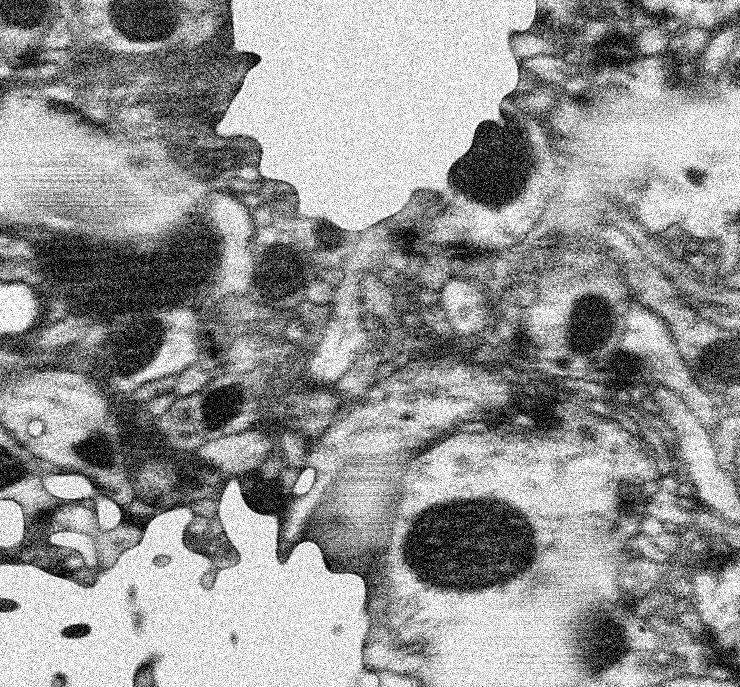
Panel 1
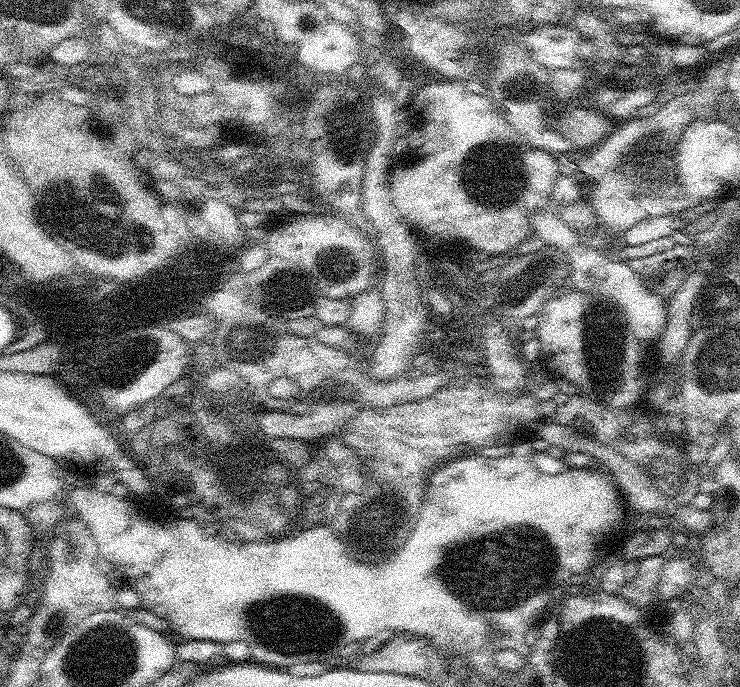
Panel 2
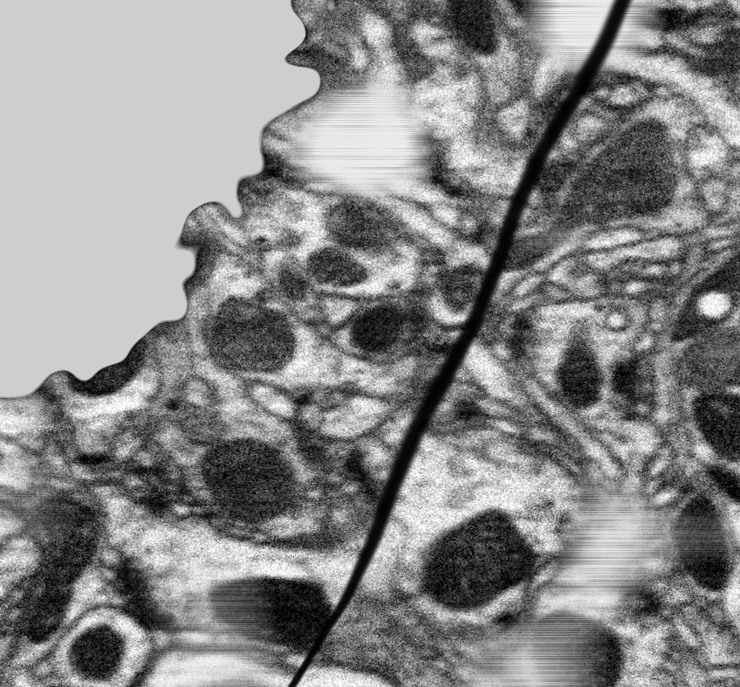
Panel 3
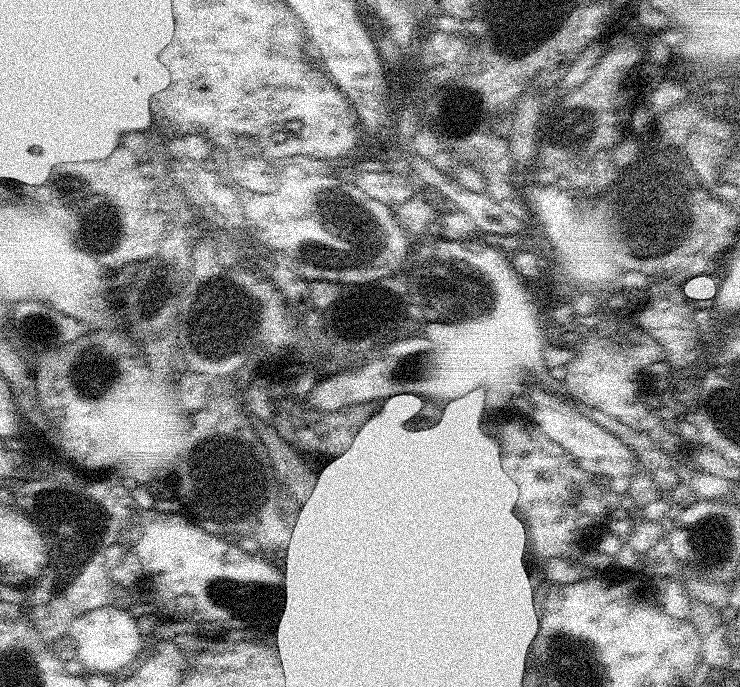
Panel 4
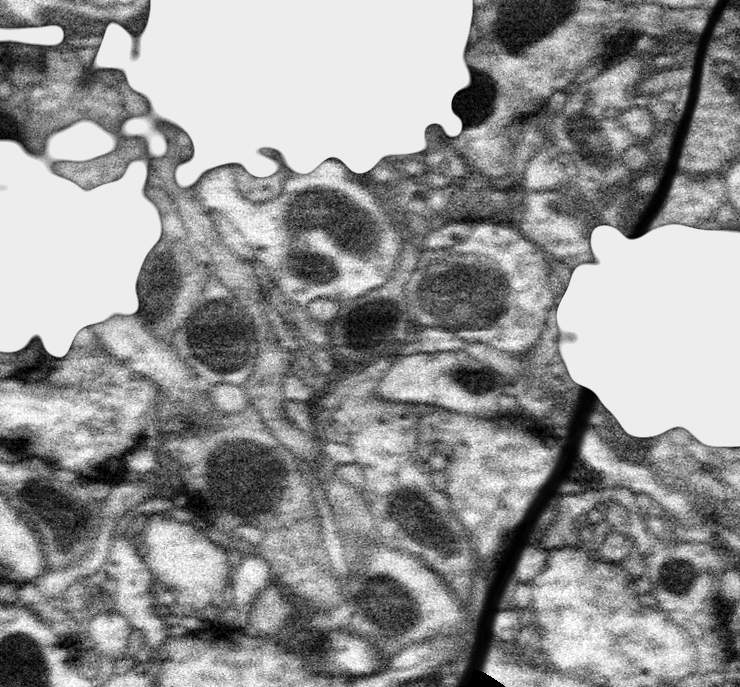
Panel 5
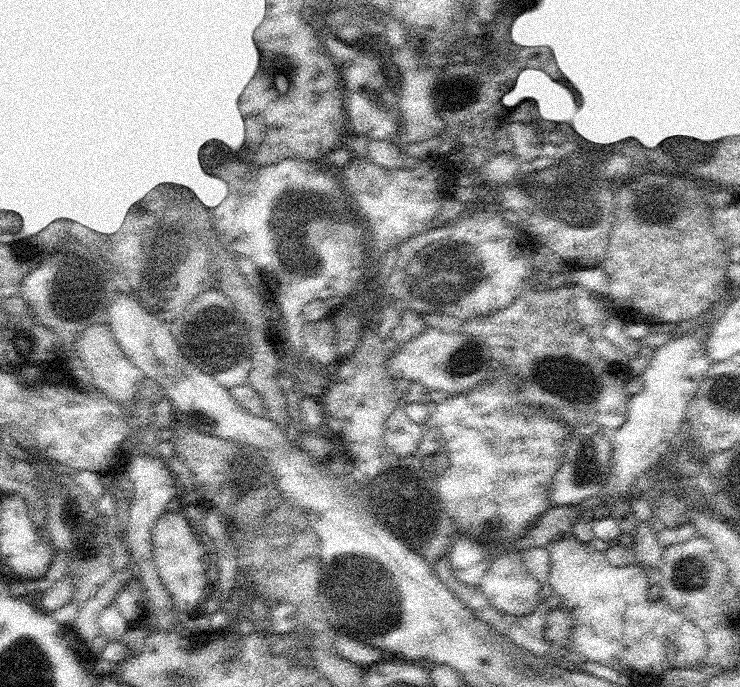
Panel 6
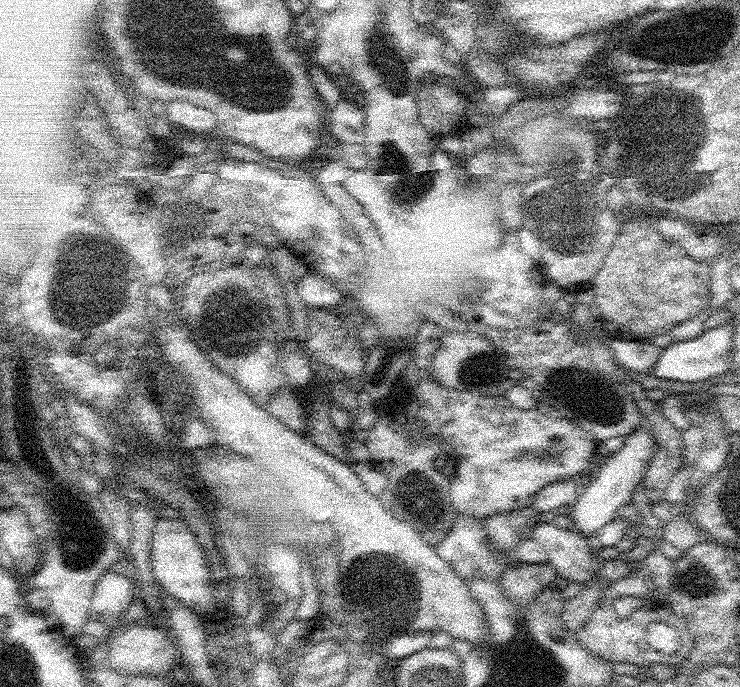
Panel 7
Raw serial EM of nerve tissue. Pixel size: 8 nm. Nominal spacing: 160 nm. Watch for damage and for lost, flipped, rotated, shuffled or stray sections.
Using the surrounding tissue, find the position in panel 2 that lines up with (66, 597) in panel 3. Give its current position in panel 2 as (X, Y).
(71, 606)

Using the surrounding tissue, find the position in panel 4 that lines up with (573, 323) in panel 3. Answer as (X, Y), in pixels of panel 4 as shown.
(595, 340)

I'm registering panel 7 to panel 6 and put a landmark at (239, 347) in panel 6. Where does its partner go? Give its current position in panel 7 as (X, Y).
(260, 328)

